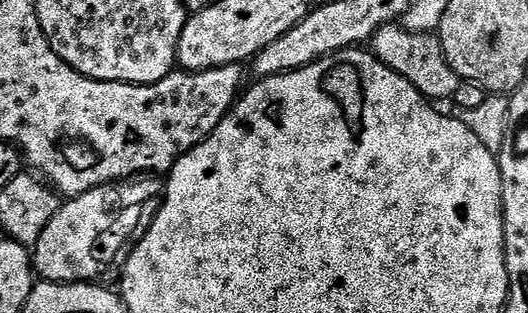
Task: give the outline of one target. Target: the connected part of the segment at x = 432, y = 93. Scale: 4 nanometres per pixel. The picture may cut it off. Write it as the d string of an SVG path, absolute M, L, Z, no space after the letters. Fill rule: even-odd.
M393 23L383 25L370 45L380 62L386 63L391 70L406 78L427 99L439 101L438 99L455 98L462 78L450 67L437 34L414 33L401 24Z

